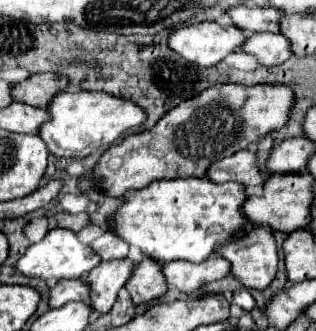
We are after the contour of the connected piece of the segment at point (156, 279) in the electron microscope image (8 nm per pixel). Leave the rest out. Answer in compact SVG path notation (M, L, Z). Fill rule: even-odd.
M149 257L141 259L127 281L127 291L133 297L133 303L149 303L151 299L163 297L167 293L167 281L163 275L163 265L151 261Z

